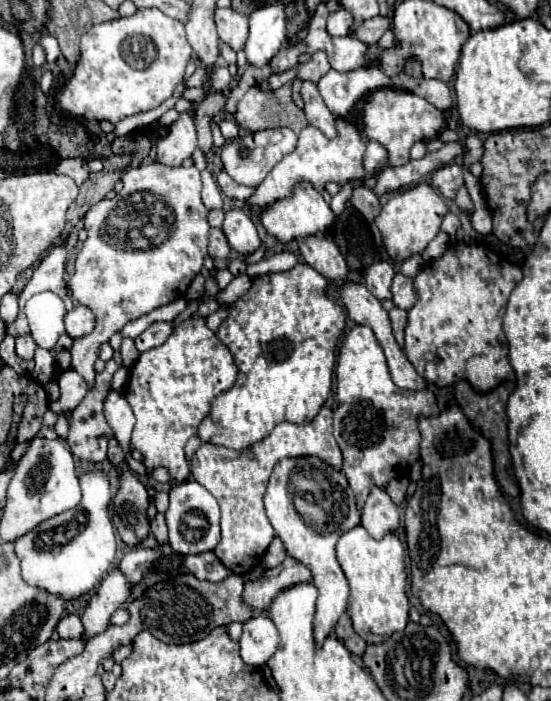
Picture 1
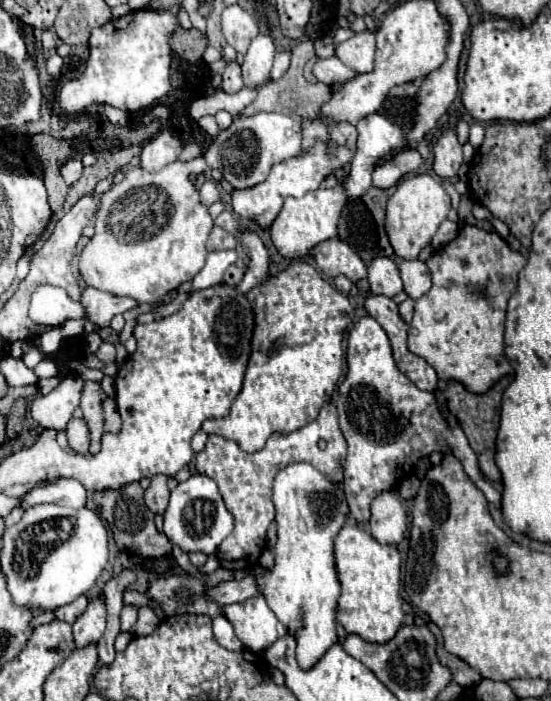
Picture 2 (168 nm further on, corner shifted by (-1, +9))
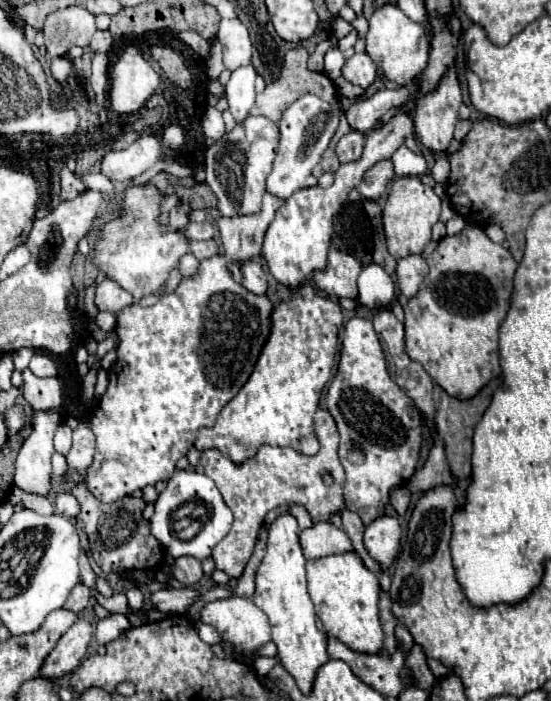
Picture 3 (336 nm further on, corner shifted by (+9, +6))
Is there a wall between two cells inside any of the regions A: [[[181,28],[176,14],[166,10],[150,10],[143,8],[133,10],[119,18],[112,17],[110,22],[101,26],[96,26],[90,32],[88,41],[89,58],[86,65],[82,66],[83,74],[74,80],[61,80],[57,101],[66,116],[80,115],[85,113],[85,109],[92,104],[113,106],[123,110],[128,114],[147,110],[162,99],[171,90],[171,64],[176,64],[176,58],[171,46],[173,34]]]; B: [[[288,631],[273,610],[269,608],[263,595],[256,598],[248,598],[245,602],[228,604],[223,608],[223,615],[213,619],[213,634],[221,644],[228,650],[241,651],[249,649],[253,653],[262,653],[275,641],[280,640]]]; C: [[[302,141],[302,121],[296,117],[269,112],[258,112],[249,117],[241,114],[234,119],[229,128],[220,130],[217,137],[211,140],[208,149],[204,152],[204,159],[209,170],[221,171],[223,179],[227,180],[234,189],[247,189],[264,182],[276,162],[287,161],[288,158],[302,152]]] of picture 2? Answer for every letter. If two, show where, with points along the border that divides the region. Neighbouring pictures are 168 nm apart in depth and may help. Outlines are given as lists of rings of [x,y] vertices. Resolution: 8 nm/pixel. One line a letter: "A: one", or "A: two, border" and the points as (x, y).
A: one
B: two, border (223, 615), (232, 625), (234, 635), (246, 648)
C: one

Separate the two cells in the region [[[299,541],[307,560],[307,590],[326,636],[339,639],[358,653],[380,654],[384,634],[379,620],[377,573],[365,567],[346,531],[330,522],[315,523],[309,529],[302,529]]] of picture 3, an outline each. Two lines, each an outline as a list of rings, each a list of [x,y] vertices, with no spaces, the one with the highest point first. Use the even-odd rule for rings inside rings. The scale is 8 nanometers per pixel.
[[[330,522],[315,523],[309,529],[302,529],[299,541],[306,560],[355,552],[353,542],[346,531]]]
[[[356,552],[307,560],[307,590],[328,638],[339,639],[358,653],[380,654],[384,634],[379,620],[380,583]]]

